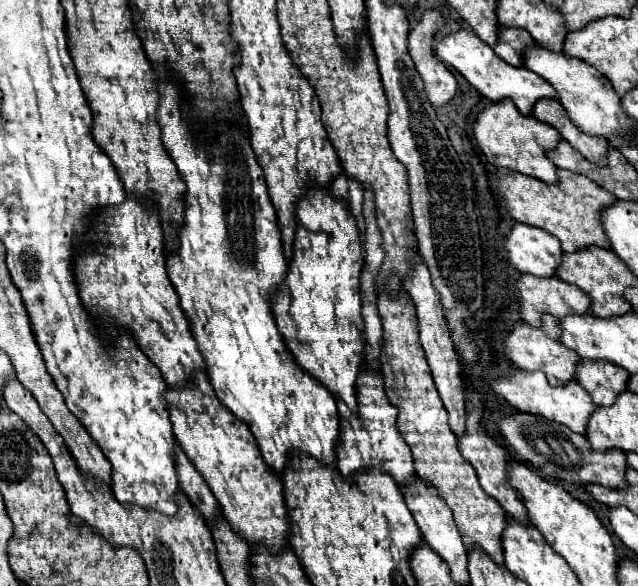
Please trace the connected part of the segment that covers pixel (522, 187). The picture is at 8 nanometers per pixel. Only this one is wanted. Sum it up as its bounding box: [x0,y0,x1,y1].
[499,170,617,252]

